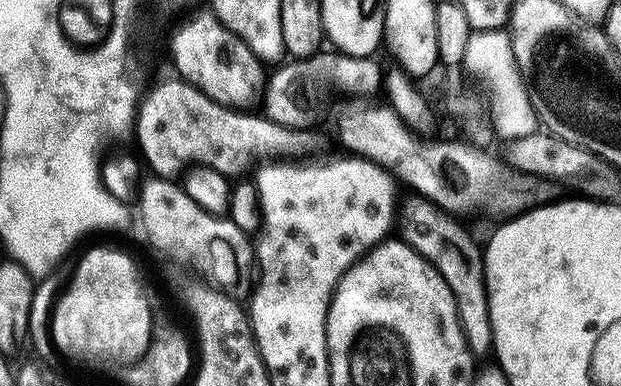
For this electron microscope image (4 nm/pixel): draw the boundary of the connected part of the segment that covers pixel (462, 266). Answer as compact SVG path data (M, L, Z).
M411 197L403 200L398 211L399 238L409 243L417 253L450 285L456 298L459 321L467 339L468 348L474 357L489 354L492 345L492 326L489 321L490 305L488 304L488 285L484 277L484 252L481 244L472 240L472 235L449 212L442 210L429 199Z

